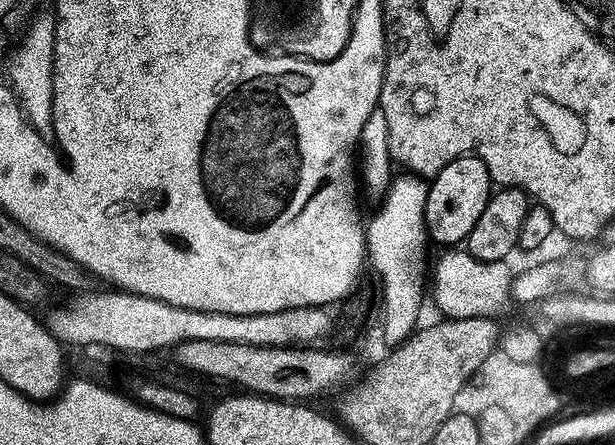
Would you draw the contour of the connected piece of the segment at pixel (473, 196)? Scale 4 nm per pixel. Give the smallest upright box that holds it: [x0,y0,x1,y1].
[425,153,491,245]

